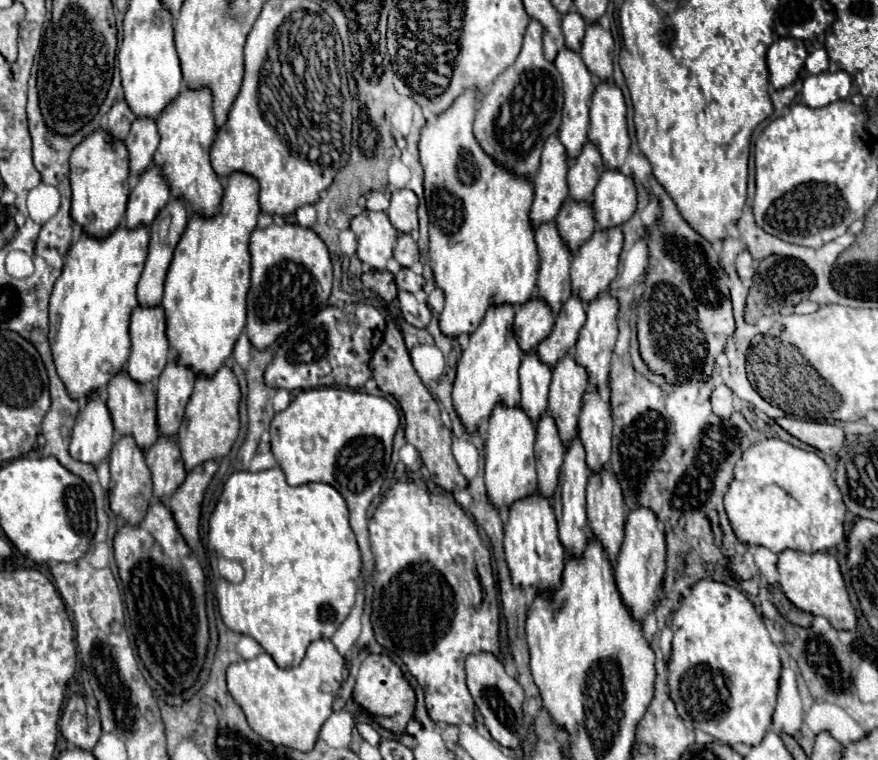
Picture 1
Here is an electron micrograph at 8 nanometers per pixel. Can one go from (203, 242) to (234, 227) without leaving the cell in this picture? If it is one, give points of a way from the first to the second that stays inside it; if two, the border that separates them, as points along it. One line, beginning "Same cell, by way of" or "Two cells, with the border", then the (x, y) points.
Same cell, by way of (224, 245)

